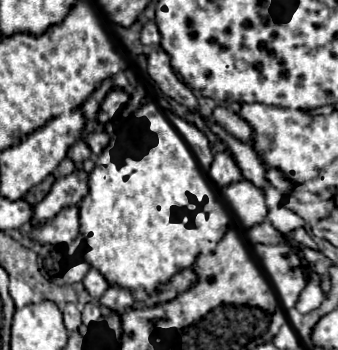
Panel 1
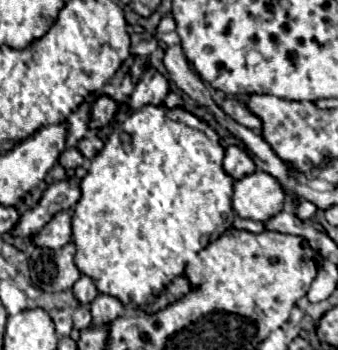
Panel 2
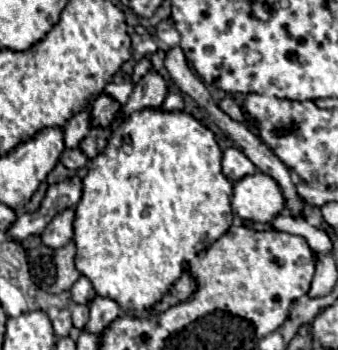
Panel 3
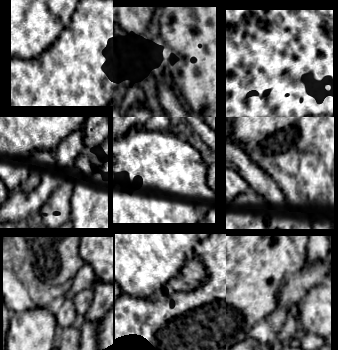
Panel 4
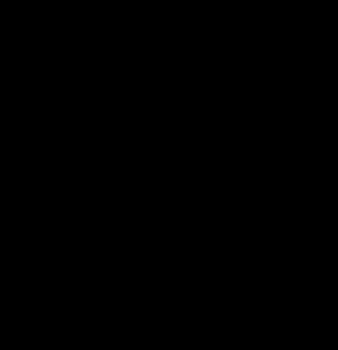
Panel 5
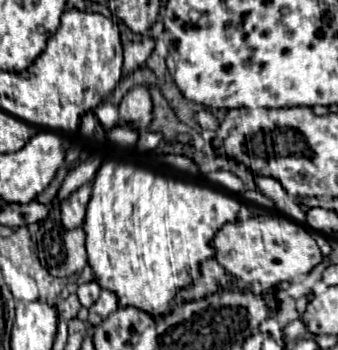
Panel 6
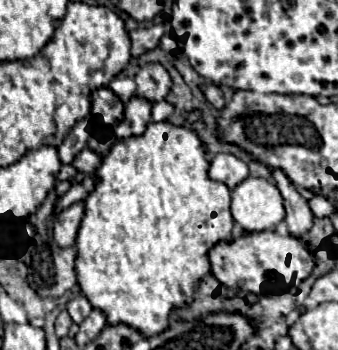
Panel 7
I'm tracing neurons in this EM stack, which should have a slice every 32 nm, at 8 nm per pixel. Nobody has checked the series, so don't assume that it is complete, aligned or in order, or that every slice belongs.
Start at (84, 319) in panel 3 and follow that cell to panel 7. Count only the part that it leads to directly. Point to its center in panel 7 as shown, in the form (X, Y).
(79, 308)

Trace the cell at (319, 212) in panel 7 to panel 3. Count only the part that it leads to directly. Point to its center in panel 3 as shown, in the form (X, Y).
(337, 215)

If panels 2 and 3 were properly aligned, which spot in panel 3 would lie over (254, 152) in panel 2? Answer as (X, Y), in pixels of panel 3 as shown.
(254, 152)

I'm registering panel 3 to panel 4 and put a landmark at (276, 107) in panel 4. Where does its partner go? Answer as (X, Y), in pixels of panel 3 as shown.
(282, 86)

